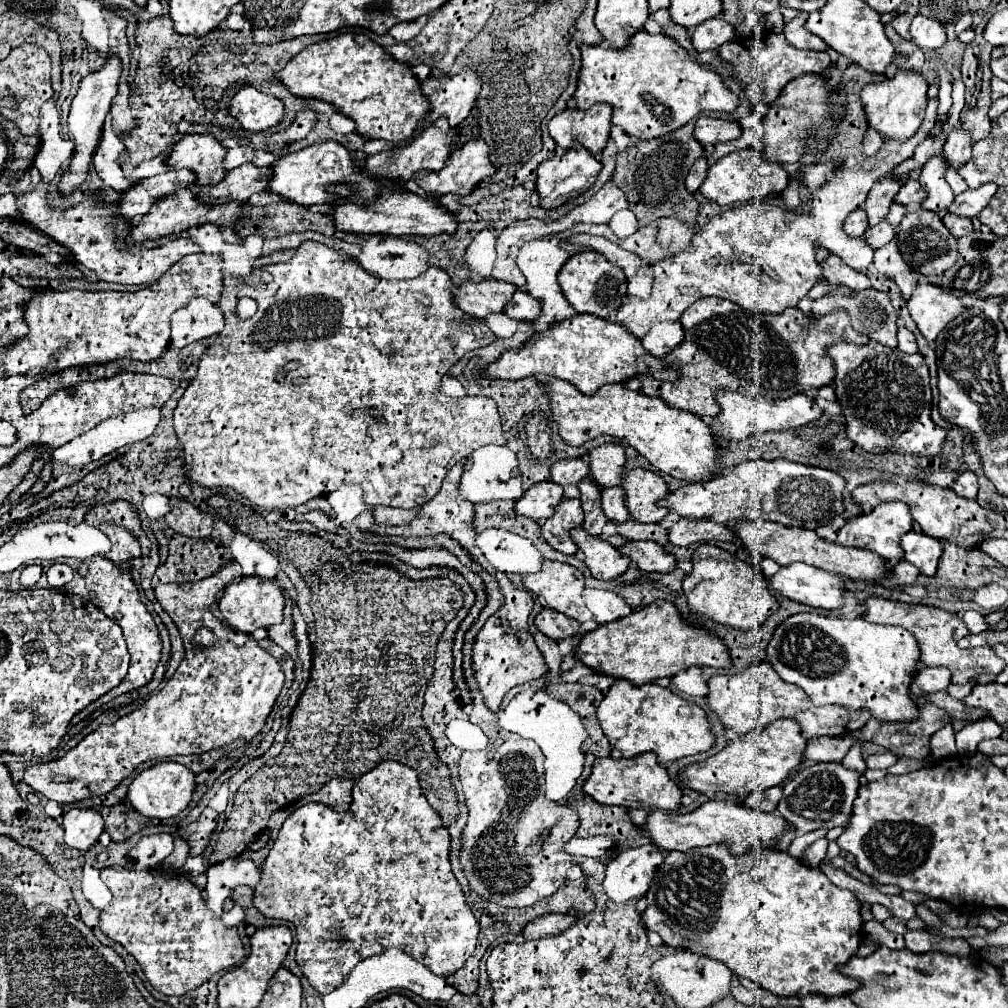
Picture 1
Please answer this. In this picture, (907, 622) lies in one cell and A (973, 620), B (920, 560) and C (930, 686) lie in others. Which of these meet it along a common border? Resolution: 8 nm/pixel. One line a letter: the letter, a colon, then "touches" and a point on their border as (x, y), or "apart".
A: touches (964, 623)
B: apart
C: touches (939, 666)

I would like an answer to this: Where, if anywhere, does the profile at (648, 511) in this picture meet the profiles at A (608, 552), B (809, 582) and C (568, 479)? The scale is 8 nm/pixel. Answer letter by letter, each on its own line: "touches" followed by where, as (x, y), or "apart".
A: apart
B: apart
C: apart

